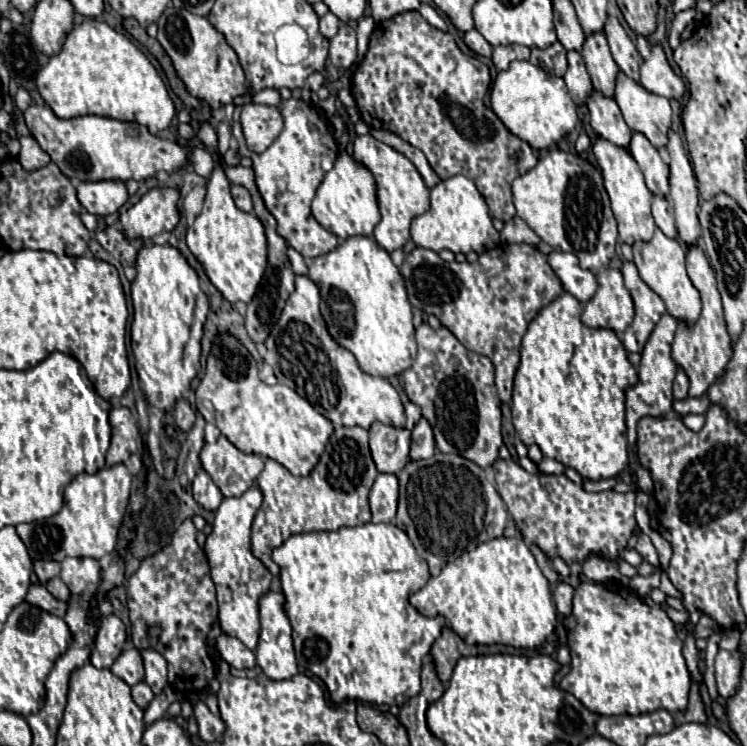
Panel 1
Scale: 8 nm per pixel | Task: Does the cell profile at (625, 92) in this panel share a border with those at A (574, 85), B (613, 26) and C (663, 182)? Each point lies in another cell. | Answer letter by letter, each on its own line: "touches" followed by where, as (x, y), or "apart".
A: apart
B: touches (629, 77)
C: touches (647, 139)

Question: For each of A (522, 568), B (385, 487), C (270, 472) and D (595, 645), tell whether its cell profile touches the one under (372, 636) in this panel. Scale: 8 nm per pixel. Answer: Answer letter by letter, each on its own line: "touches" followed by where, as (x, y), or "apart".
A: touches (419, 611)
B: touches (382, 522)
C: touches (307, 532)
D: apart

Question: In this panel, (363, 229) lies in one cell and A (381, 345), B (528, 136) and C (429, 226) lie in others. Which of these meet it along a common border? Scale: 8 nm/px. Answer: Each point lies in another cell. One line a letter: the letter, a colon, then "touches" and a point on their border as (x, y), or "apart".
A: touches (356, 235)
B: apart
C: apart

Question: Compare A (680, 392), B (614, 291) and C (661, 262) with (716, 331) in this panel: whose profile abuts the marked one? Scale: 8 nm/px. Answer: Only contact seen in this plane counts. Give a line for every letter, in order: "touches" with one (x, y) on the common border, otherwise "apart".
A: touches (688, 380)
B: apart
C: touches (695, 289)

